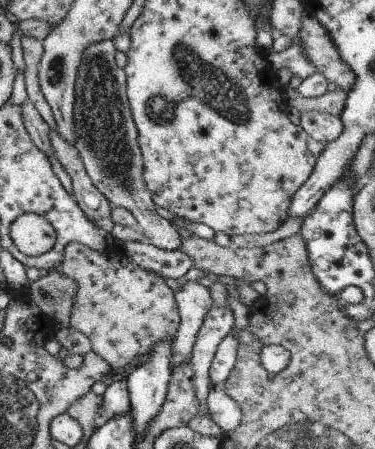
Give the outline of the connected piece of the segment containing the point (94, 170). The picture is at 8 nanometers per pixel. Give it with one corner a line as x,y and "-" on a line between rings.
109,40
89,44
77,65
73,102
73,151
82,162
91,184
113,208
123,208
133,215
136,229
144,233
146,242
161,250
177,250
181,239
171,223
155,212
149,190
143,180
143,160
137,144
137,128
133,124
126,96
125,73
114,61
115,45

